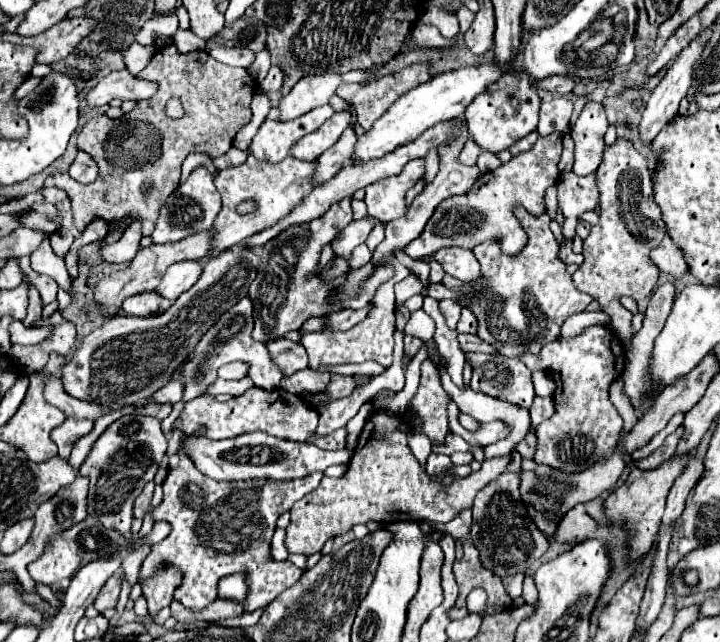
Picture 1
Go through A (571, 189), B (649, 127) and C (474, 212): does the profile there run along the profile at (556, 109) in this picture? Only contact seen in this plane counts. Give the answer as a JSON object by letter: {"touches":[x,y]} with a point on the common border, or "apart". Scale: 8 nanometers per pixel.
{"A":"apart","B":"apart","C":{"touches":[553,133]}}

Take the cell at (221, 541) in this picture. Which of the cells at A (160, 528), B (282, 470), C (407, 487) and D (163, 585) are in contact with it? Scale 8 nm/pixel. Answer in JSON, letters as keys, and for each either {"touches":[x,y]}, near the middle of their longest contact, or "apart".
{"A":{"touches":[165,536]},"B":{"touches":[242,479]},"C":{"touches":[306,493]},"D":{"touches":[167,564]}}

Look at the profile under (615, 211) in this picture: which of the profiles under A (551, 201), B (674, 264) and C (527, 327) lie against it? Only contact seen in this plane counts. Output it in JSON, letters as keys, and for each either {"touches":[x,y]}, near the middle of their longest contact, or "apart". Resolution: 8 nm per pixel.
{"A":"apart","B":{"touches":[652,260]},"C":{"touches":[581,290]}}

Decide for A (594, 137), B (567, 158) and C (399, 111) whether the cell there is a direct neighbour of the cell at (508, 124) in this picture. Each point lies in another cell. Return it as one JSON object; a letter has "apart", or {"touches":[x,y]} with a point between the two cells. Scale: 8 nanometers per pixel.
{"A":"apart","B":"apart","C":{"touches":[482,91]}}

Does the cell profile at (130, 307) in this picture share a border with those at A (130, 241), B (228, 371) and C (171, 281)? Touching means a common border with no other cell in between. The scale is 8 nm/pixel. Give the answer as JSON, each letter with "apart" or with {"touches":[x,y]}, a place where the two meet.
{"A":"apart","B":"apart","C":{"touches":[163,297]}}

